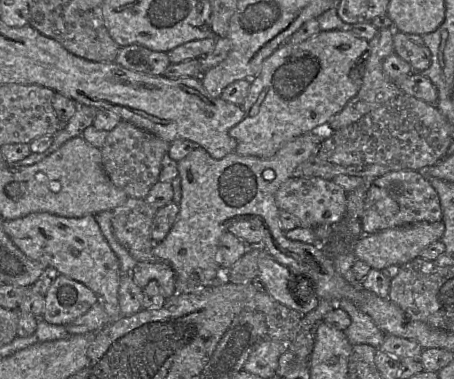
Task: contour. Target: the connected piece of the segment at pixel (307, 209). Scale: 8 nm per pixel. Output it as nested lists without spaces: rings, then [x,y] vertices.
[[[292,176],[280,186],[275,201],[280,210],[299,220],[299,227],[313,229],[320,225],[334,226],[341,222],[347,208],[347,192],[333,180]]]

